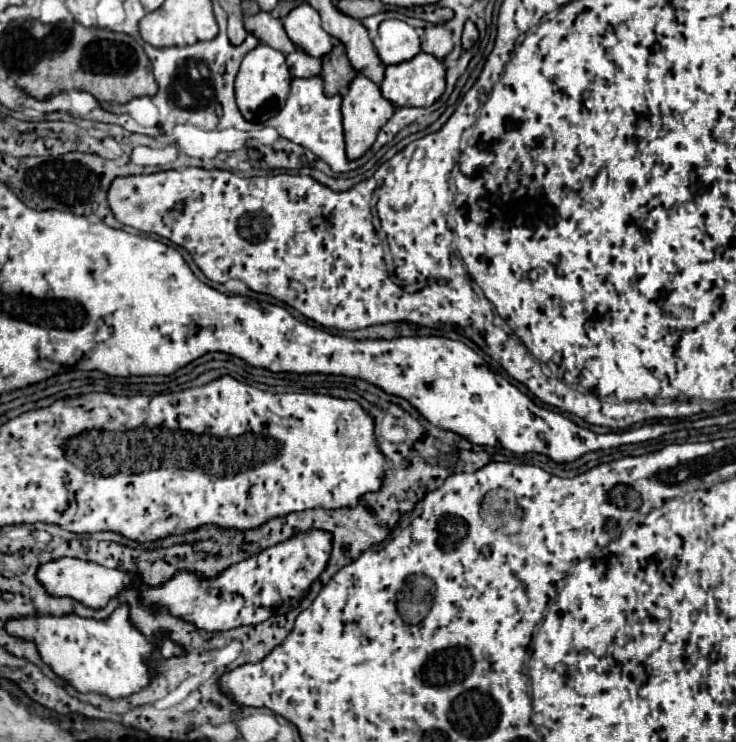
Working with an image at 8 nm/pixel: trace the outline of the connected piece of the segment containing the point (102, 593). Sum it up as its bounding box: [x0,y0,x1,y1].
[37,558,129,608]

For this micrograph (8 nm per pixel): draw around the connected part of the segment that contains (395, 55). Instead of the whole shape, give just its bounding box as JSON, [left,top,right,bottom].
[373,20,421,66]

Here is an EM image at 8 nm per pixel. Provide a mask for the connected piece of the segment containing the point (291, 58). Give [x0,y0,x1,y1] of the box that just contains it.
[287,50,321,78]

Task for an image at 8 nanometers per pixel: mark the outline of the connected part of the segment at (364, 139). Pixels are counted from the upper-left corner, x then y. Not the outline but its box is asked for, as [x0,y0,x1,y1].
[343,76,395,160]

